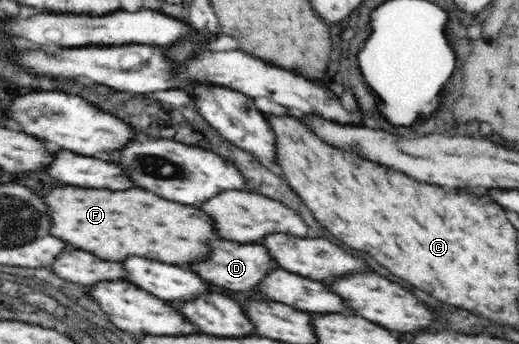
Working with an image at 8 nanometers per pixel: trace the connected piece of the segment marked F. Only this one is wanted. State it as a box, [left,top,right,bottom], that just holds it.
[43,186,215,264]

